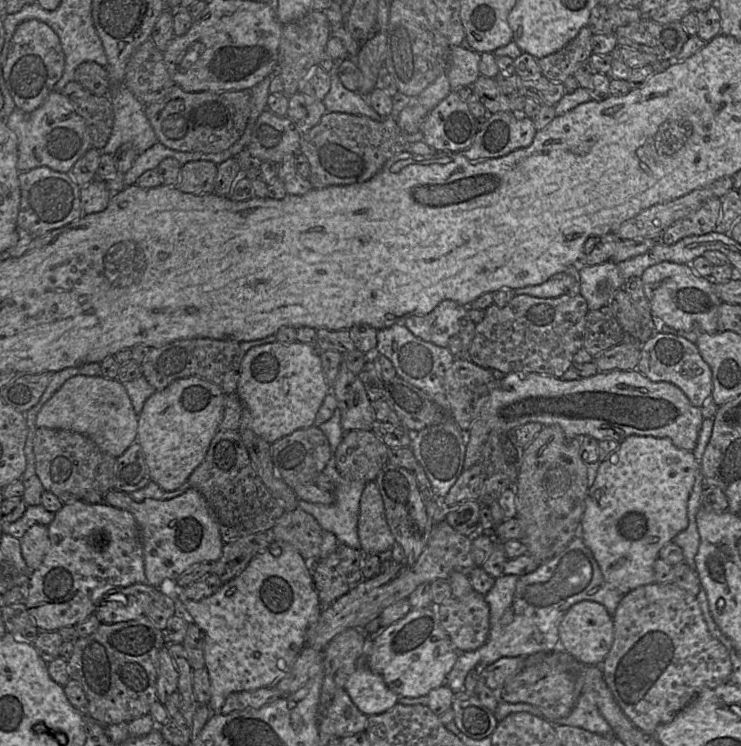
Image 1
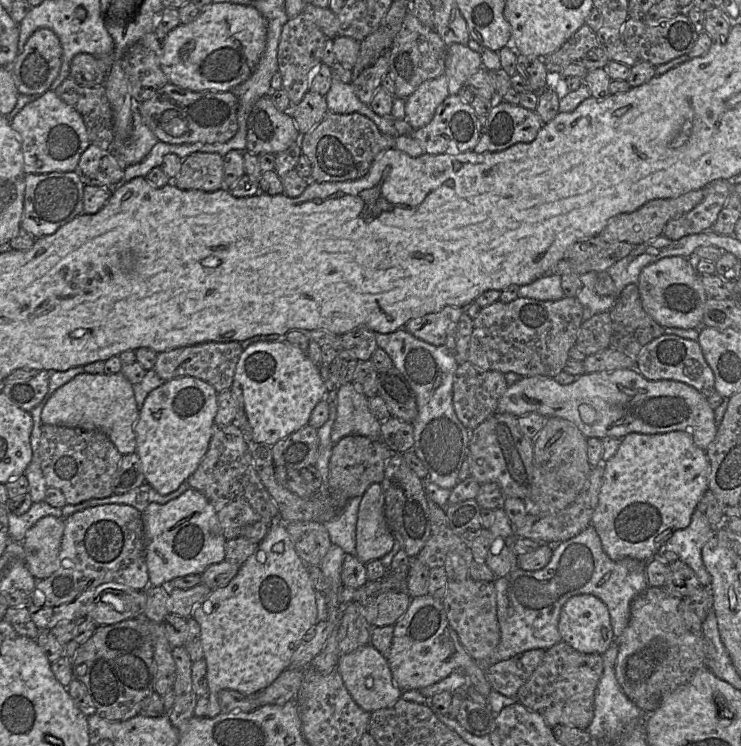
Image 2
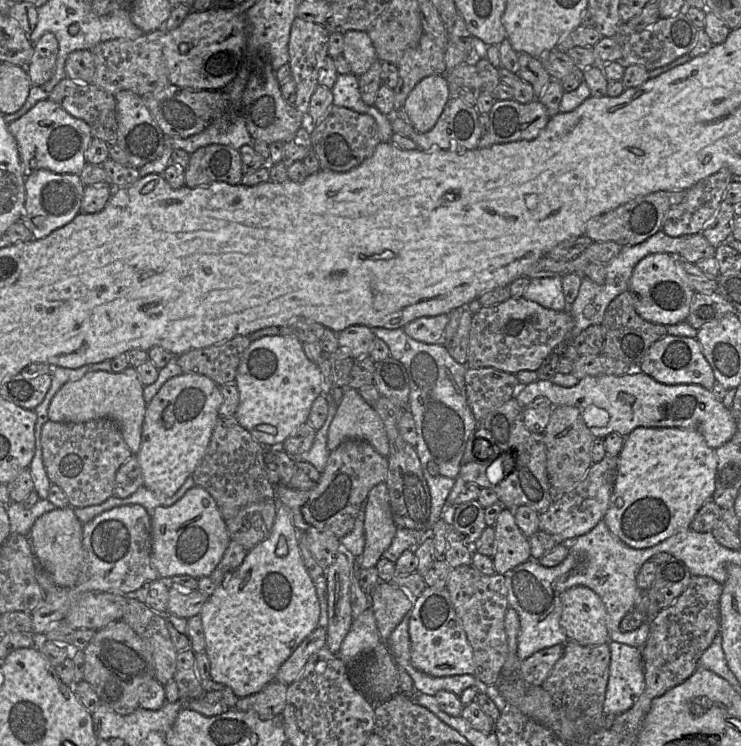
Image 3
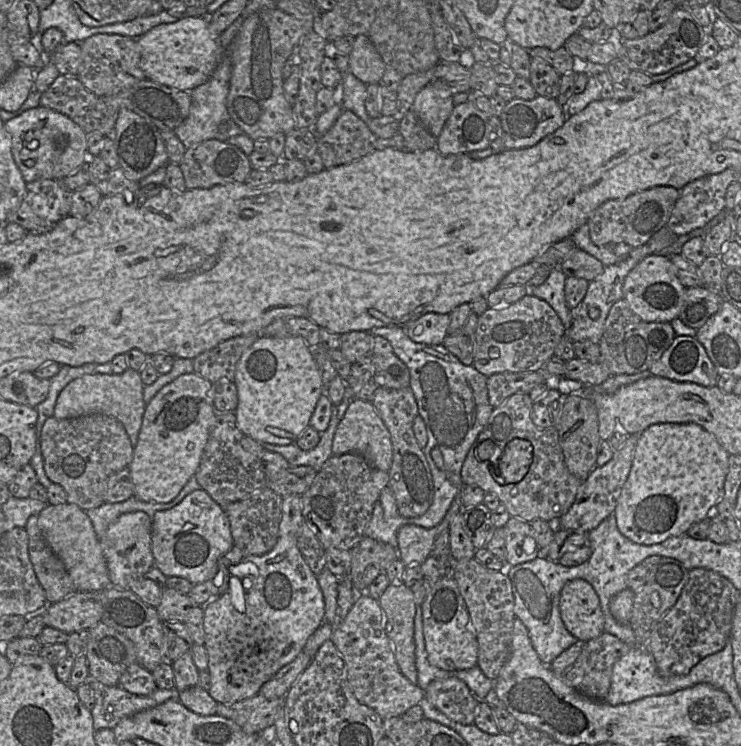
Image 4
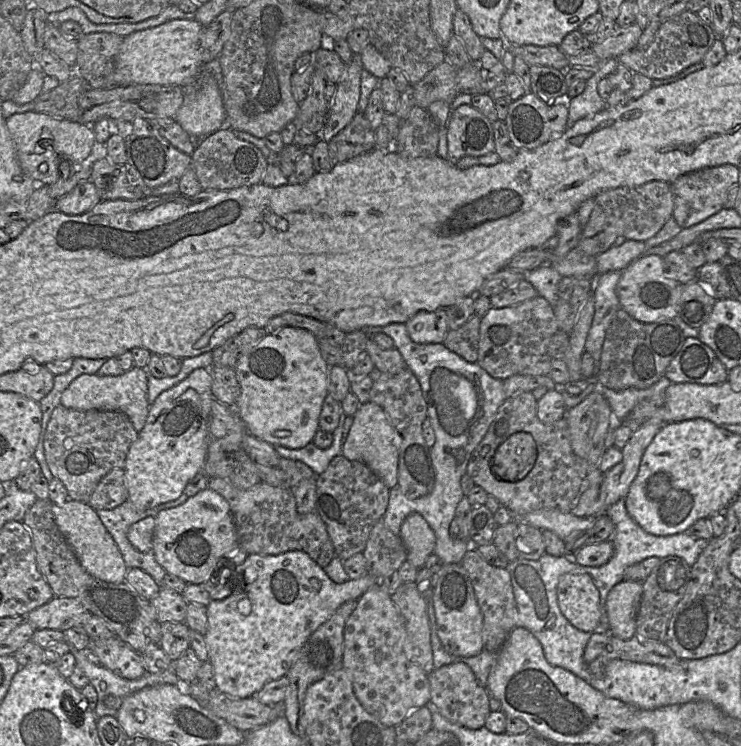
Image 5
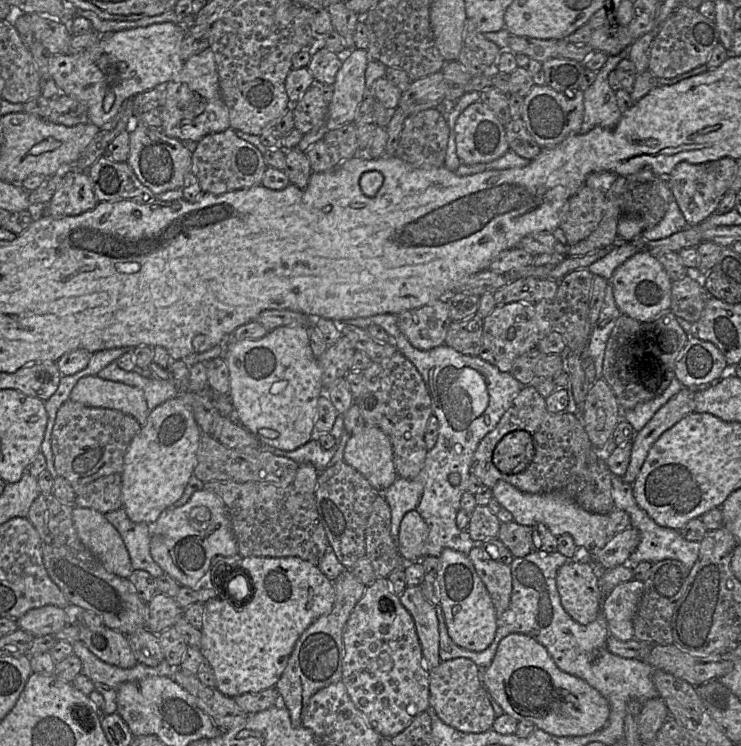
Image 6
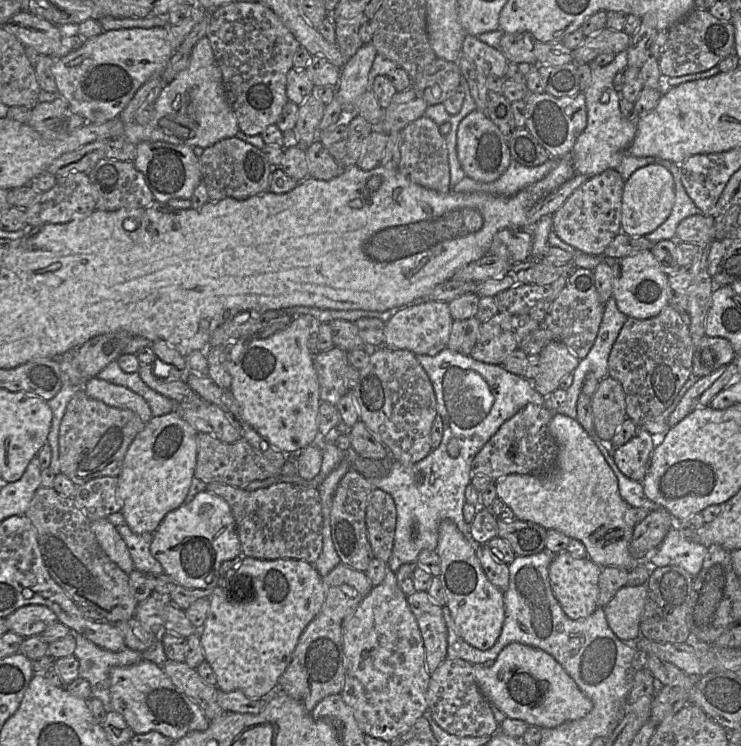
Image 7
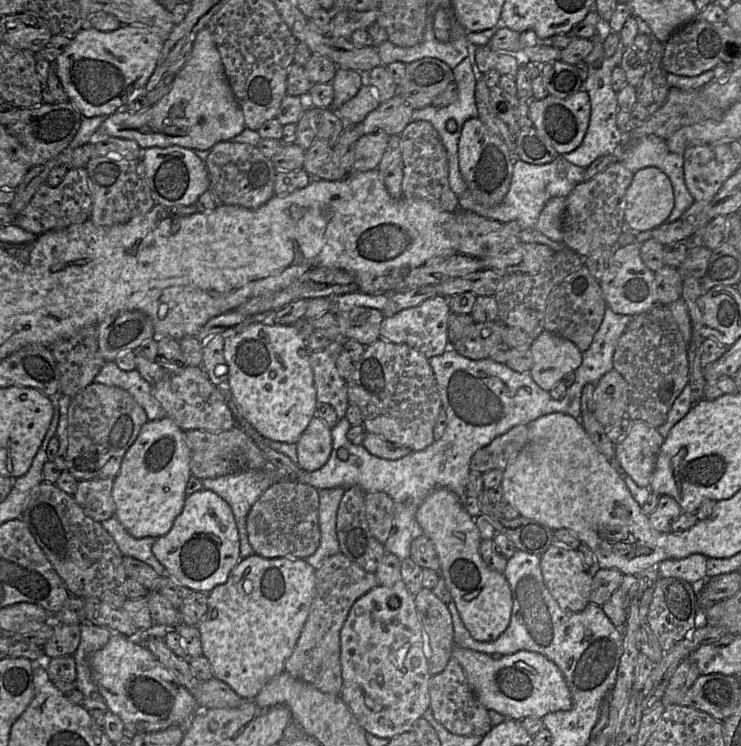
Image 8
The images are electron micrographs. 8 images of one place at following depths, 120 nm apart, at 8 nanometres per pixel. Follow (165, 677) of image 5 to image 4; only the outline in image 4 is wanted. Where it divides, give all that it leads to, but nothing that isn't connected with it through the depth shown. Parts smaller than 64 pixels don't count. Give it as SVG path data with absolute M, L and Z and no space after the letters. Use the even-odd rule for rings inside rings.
M92 677L87 683L94 691L95 705L91 710L93 727L114 729L123 719L143 710L153 708L169 699L178 699L179 691L172 689L157 689L148 696L132 694L120 686L105 686Z

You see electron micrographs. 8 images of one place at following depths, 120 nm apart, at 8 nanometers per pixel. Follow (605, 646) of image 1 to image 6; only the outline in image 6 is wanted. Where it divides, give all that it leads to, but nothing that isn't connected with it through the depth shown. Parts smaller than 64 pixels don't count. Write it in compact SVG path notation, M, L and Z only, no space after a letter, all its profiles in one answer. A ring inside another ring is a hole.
M568 561L556 573L556 587L561 606L566 614L580 625L588 625L601 613L602 596L599 589L601 571L596 570L595 563Z

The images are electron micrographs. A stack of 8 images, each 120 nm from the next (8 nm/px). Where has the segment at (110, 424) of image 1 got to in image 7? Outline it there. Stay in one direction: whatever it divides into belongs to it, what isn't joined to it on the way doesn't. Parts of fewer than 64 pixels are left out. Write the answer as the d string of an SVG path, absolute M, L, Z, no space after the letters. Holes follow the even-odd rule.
M92 377L83 385L83 390L88 397L100 400L108 406L133 411L144 423L153 417L145 399L124 386Z

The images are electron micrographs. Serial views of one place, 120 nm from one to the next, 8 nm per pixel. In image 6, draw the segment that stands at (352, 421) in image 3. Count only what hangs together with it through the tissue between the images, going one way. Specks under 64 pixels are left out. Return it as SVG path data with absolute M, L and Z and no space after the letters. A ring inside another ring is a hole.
M366 425L357 434L350 435L344 448L343 461L364 476L379 493L387 490L398 478L391 441L375 426Z

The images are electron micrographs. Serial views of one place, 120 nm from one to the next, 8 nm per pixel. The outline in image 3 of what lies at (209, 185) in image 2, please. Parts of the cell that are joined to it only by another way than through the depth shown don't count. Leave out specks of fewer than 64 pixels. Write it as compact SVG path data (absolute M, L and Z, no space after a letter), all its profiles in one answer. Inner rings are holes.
M210 144L189 154L184 171L184 185L189 188L211 182L236 185L241 182L242 176L239 150L230 146Z

